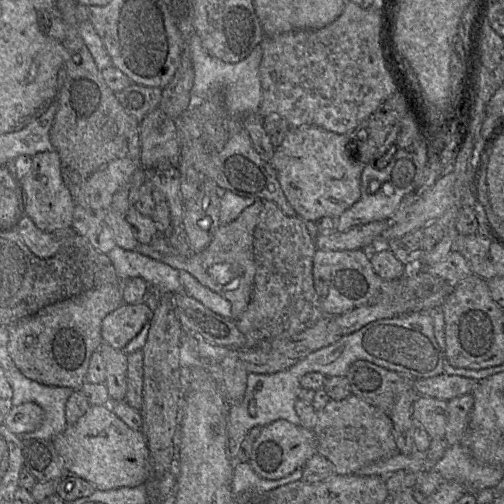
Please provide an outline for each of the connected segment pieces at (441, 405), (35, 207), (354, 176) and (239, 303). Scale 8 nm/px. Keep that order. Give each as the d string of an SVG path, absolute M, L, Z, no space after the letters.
M418 397L412 405L412 416L430 438L444 438L447 425L447 401L431 397Z
M53 149L32 157L32 167L22 179L25 195L25 216L44 232L72 227L75 202L66 187L60 167L59 154Z
M316 125L290 127L282 143L275 148L270 164L276 172L281 188L298 217L305 222L322 217L338 218L361 196L361 174L366 164L350 157L348 136L328 131Z
M256 200L235 220L228 224L220 224L209 245L204 250L193 252L189 256L178 253L163 235L158 235L147 244L138 243L134 251L167 264L177 271L187 271L202 285L228 300L231 304L232 318L237 320L247 308L252 296L256 271L253 237L263 205L263 200Z

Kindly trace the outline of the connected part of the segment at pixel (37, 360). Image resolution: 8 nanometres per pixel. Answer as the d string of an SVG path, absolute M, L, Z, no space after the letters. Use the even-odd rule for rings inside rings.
M123 282L105 284L76 296L52 303L37 313L5 326L8 328L7 351L19 371L27 378L48 386L81 388L85 381L89 360L102 343L103 318L123 303Z

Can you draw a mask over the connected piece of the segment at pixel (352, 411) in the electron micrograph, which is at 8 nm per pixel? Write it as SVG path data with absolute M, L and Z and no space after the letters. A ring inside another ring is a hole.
M352 394L343 400L330 400L319 410L313 432L317 454L335 466L337 475L356 474L364 466L401 454L388 414Z

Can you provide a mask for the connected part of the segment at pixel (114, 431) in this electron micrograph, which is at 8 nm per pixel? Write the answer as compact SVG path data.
M91 405L88 411L51 441L61 458L66 474L78 476L91 483L96 490L136 487L152 477L152 465L147 441L142 430L129 428L108 405Z

